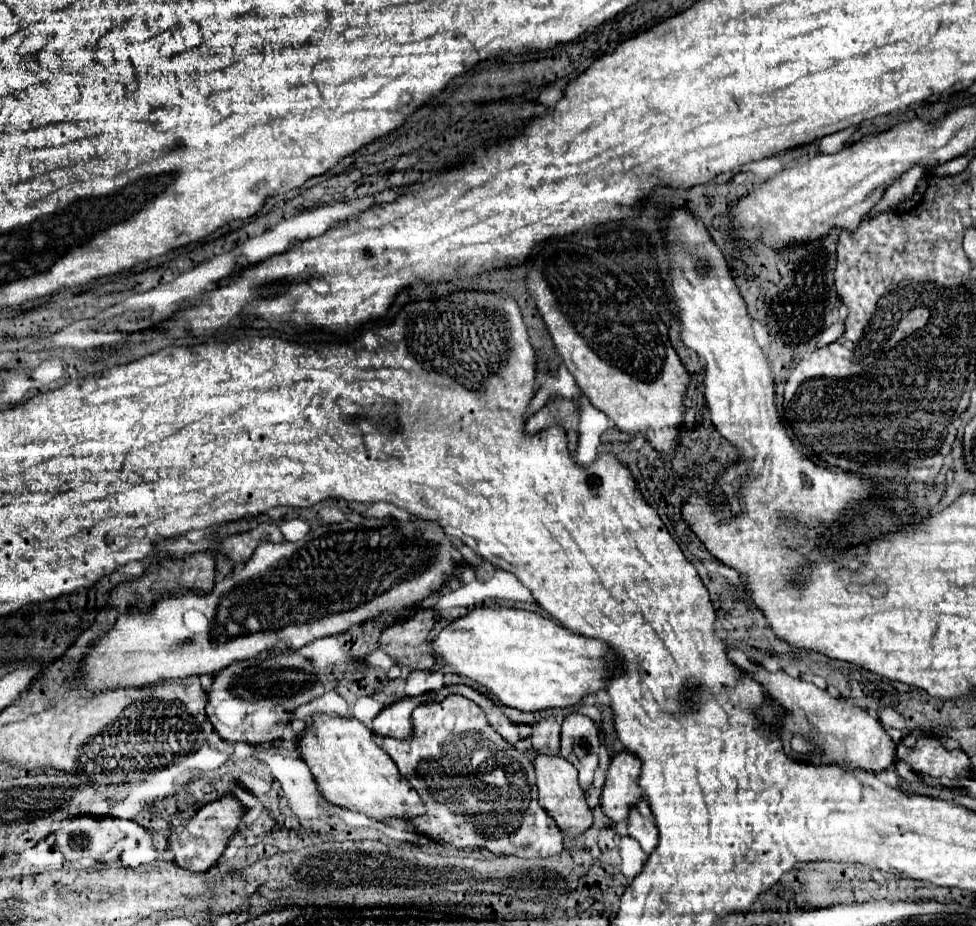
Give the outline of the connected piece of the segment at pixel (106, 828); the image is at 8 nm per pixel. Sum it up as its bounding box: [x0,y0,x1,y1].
[56,816,126,860]

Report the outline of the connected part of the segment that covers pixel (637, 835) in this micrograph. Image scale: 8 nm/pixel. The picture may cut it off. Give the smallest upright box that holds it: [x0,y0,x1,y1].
[626,798,658,854]

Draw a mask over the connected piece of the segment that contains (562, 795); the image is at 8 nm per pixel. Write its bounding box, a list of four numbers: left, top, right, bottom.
[534,752,593,837]

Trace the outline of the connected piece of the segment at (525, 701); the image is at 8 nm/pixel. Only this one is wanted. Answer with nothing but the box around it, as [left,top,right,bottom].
[428,606,616,712]

